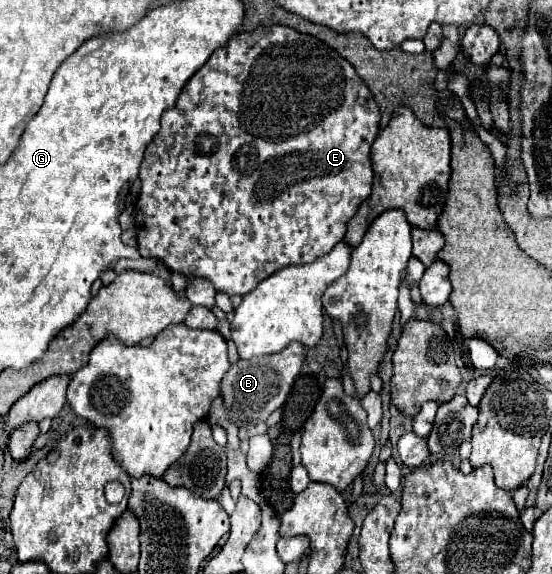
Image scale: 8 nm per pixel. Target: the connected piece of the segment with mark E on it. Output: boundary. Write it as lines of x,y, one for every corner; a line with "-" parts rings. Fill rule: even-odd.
273,25
269,29
255,29
251,33
239,33
235,39
229,39
225,47
215,51
209,57
209,63
197,71
183,87
177,103
173,109
167,109
161,115
161,129
149,143
139,179
143,183
141,195
137,199
137,245
143,257
153,257
165,263
167,269
179,273
187,281
191,279
207,279
215,285
215,291
233,295
245,295
257,287
261,279
267,279
271,273
285,265
303,265
325,257
343,237
347,221
355,215
357,207
369,197
371,193
371,161
369,151
379,133
379,109
355,73
353,65
343,59
335,49
327,47
323,41
303,35
291,27

